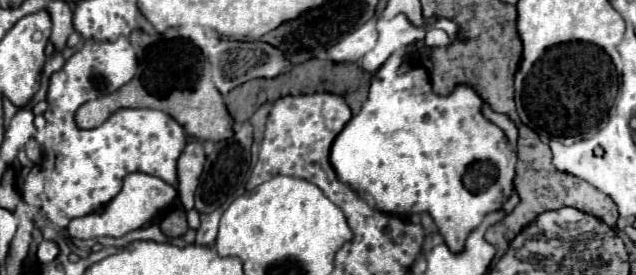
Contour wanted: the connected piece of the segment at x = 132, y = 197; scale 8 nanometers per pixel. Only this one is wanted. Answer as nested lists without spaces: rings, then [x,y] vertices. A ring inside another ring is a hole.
[[[133,172],[133,174],[125,176],[123,190],[105,206],[105,210],[101,214],[89,214],[83,218],[73,218],[67,226],[67,232],[71,238],[83,238],[83,240],[85,238],[99,238],[99,236],[119,238],[131,230],[139,230],[145,224],[151,224],[173,202],[175,202],[175,188],[171,184],[163,182],[161,178],[149,176],[149,174]]]

